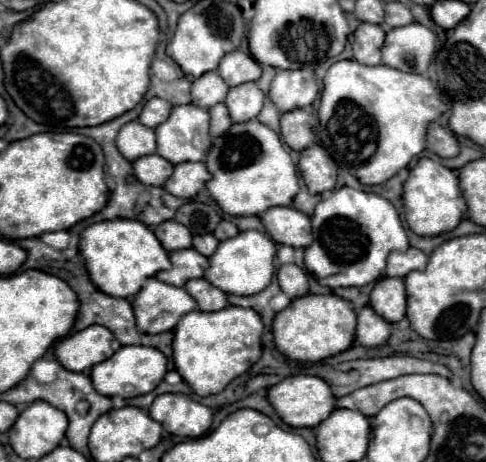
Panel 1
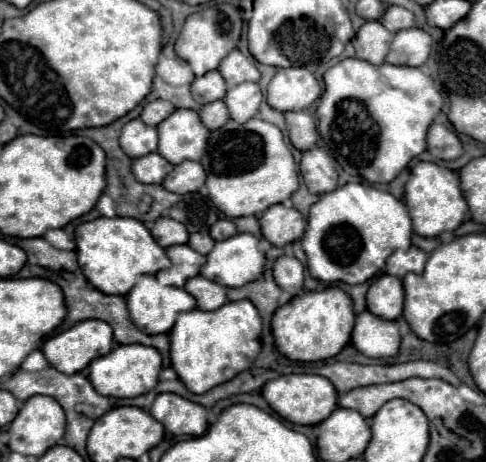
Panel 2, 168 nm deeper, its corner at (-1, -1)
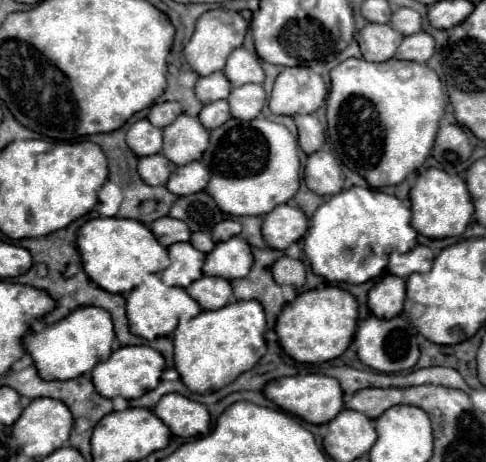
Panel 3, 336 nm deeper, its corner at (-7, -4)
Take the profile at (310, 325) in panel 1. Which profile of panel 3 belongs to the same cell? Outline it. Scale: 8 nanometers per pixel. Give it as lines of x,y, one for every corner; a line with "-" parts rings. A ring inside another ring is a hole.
326,285
322,289
304,291
292,303
288,303
276,321
276,333
282,349
294,361
324,363
340,357
348,349
356,331
356,321
358,321
356,299
336,285

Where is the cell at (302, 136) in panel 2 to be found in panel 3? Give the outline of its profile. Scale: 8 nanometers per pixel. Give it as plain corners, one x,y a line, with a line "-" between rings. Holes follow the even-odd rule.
296,115
294,117
298,127
298,143
300,149
310,155
316,153
324,143
324,127
314,115

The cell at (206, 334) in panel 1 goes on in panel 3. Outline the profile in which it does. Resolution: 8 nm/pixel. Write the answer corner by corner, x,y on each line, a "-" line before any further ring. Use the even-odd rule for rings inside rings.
236,301
230,303
222,309
216,311
202,311
200,315
192,319
182,319
174,331
174,365
176,371
180,373
182,383
192,391
192,393
214,393
228,383
232,383
240,373
250,371
266,353
266,341
264,341
264,331
266,331
266,317
264,309
258,301

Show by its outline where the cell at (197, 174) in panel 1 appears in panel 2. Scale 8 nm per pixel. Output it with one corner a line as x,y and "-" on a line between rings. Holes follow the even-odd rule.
186,160
174,166
174,170
166,176
166,182
162,182
162,186
176,194
188,194
200,190
204,182
206,182
206,172
202,170
202,164

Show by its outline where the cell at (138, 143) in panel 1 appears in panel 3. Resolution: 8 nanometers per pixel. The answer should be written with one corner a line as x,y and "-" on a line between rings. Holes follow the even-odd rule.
148,119
136,121
126,133
128,147
138,155
156,155
162,151
162,129
154,127

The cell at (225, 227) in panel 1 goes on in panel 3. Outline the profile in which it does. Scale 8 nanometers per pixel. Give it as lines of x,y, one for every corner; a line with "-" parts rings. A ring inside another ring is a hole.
224,219
220,221
214,229
212,229
212,239
214,243
220,243
220,241
228,241
232,237
236,237
238,233
242,231
242,225
234,219

